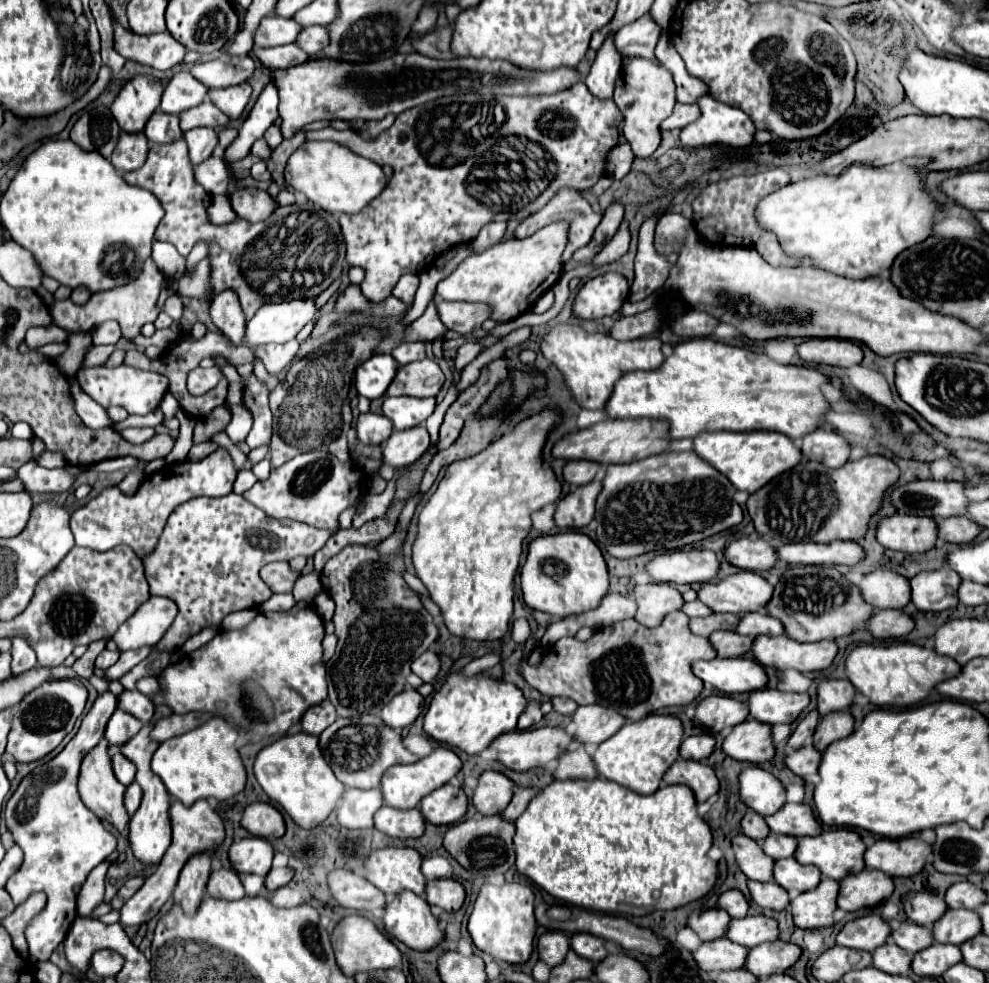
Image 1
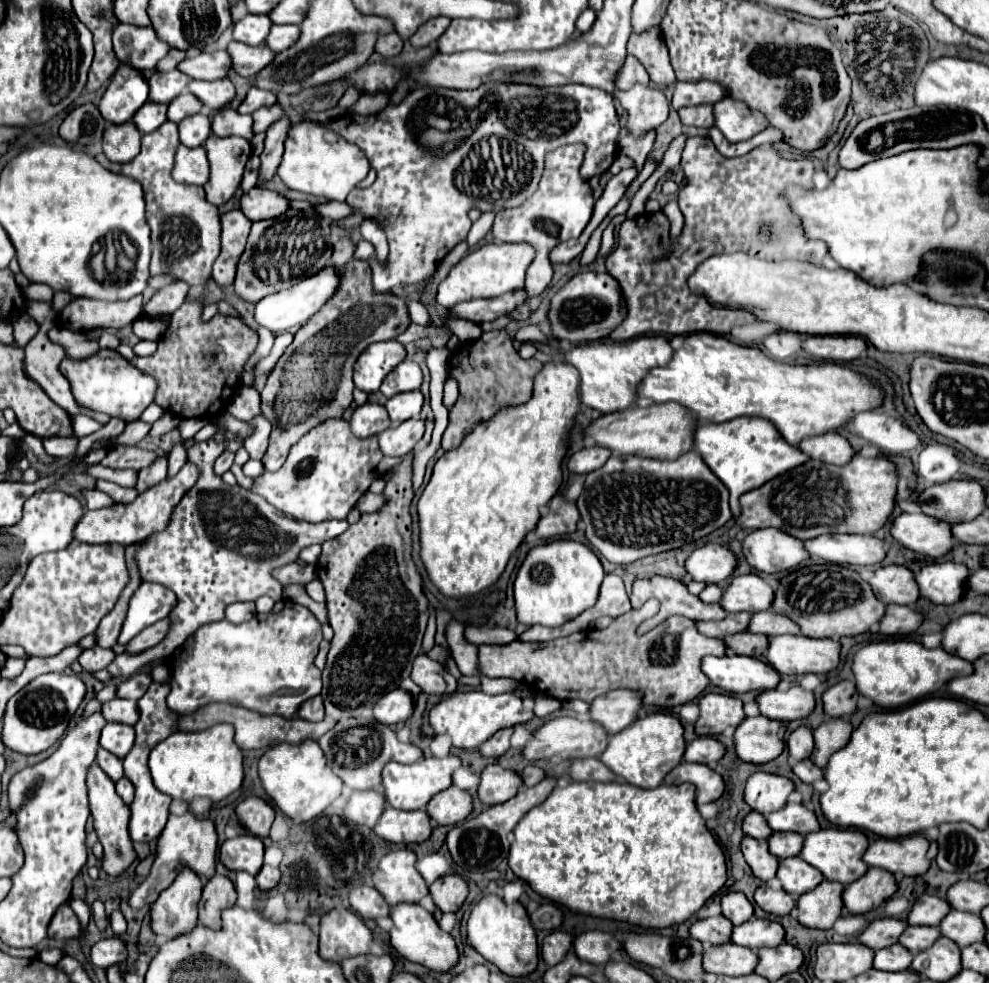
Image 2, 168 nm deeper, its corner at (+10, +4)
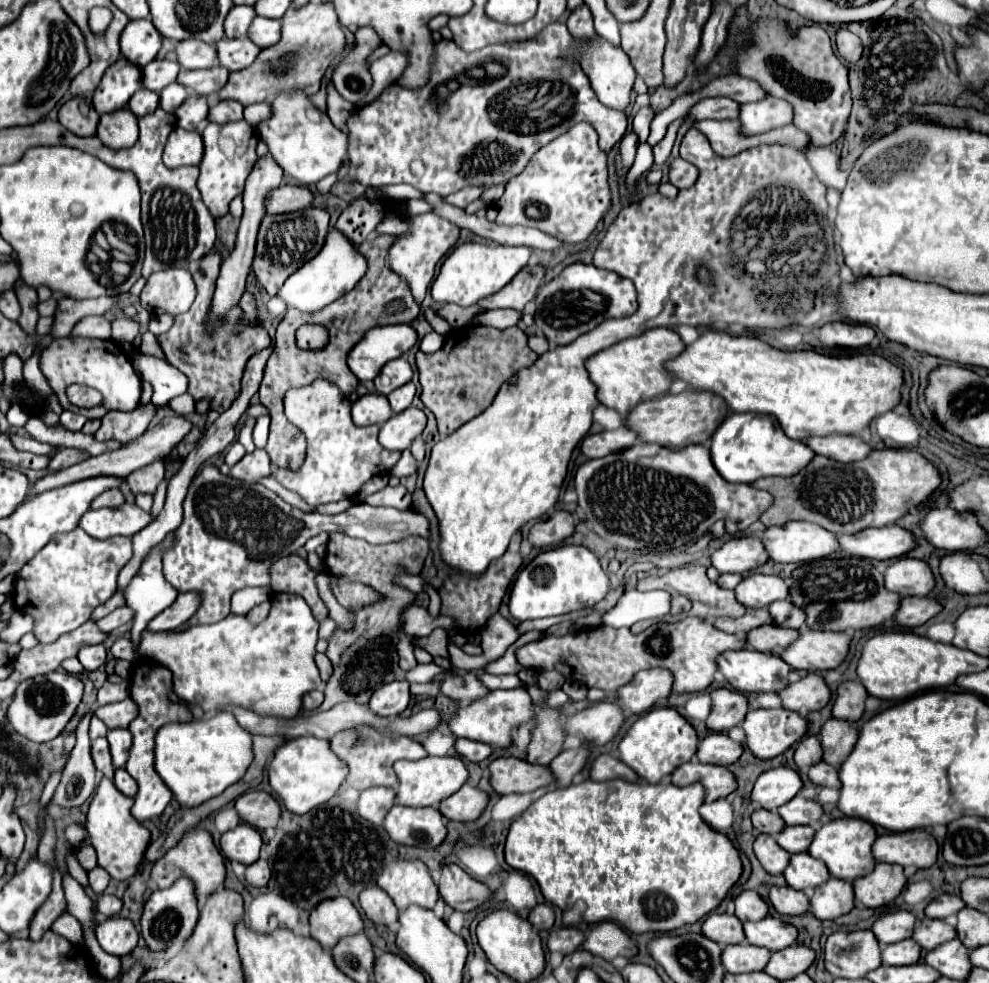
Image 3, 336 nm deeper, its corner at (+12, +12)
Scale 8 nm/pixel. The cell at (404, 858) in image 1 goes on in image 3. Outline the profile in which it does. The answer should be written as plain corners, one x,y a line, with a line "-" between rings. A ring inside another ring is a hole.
396,859
384,867
376,883
392,897
398,909
420,905
432,909
438,899
438,887
432,881
428,867
418,859

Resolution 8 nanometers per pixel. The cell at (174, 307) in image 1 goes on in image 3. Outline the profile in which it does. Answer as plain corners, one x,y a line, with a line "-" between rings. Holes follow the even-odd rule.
166,269
148,277
140,301
152,315
178,315
190,309
194,295
194,281
186,269

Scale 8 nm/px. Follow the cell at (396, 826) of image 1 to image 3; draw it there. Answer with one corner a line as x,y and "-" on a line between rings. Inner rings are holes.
392,805
384,829
392,841
414,847
438,847
446,837
446,825
436,807

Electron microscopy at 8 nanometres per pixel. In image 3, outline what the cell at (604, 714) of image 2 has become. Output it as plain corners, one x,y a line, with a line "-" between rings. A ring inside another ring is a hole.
646,669
616,691
616,701
626,713
644,713
656,701
672,693
672,673
668,669

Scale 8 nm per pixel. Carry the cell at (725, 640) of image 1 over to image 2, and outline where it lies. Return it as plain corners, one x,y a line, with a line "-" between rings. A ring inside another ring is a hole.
736,633
724,639
728,649
736,655
754,655
762,657
768,649
768,637
766,635
754,635
754,633

